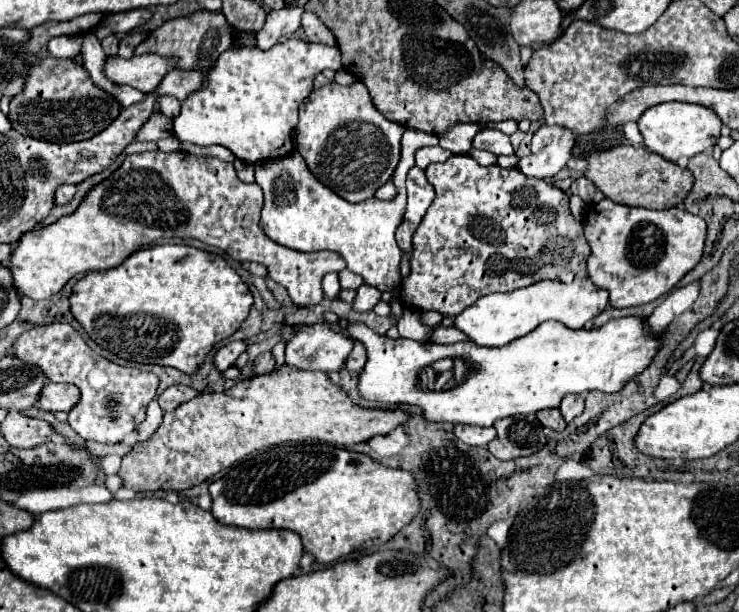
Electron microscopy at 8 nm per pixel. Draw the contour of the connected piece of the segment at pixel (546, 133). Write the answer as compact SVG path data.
M541 126L531 140L531 154L521 158L517 168L525 176L535 178L553 178L557 176L571 158L571 148L575 144L575 136L567 128L559 126Z

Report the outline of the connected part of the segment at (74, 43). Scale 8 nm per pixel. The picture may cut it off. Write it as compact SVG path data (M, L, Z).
M57 36L47 48L53 58L75 58L81 52L81 42L83 36Z

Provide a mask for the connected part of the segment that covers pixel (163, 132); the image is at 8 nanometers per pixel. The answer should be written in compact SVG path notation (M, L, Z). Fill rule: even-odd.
M155 112L149 118L149 122L139 130L135 140L153 140L153 142L157 142L157 140L163 140L163 138L169 138L169 136L173 136L173 122L167 116L163 116L161 112Z

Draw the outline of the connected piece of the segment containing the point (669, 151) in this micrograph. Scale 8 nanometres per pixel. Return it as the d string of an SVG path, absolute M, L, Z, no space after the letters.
M663 102L659 106L653 106L637 120L637 124L645 138L645 146L671 162L677 162L681 156L691 158L707 148L713 148L723 126L719 116L711 108L685 102Z

